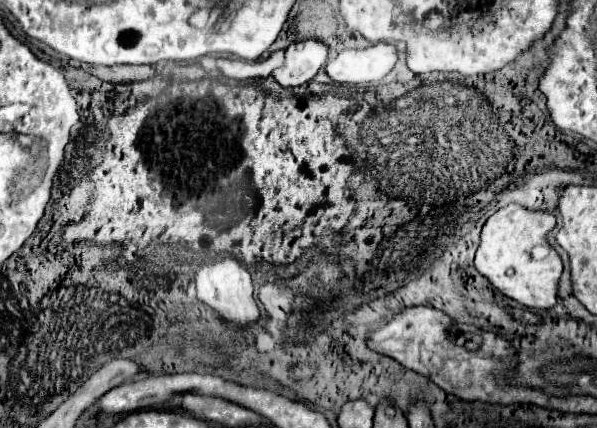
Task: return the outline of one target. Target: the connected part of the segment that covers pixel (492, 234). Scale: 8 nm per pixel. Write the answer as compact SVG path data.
M518 204L500 208L482 228L482 242L474 258L474 268L514 302L536 310L552 308L556 304L556 286L562 274L562 260L546 242L546 234L554 224L556 218L528 218Z

